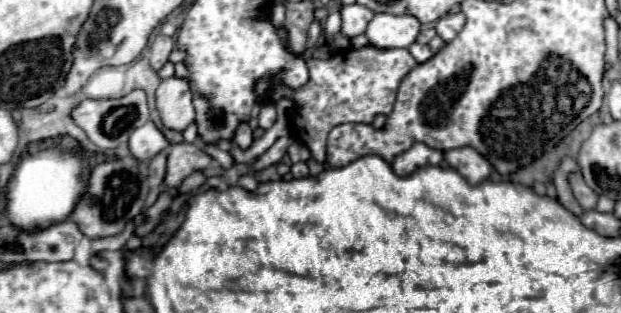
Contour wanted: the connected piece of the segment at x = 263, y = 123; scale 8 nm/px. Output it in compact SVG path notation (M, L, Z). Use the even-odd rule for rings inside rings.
M265 104L265 106L261 108L261 114L259 114L259 128L267 130L267 128L271 128L271 126L275 124L275 120L277 120L275 104Z

